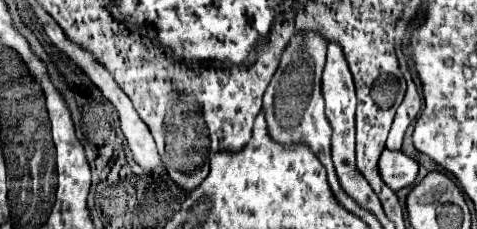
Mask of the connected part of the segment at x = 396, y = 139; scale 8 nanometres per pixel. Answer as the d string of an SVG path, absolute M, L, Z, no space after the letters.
M399 44L399 50L401 50L401 54L399 54L397 58L399 58L403 76L405 76L405 80L407 80L407 92L405 92L405 98L403 98L401 106L397 108L397 114L395 114L395 120L393 120L393 128L391 128L389 138L387 138L387 148L389 148L389 150L399 150L399 148L401 148L401 142L403 142L403 136L405 136L407 126L411 124L411 120L417 118L417 114L419 114L419 110L421 110L421 96L419 96L417 86L413 84L411 74L409 74L409 70L407 70L405 46Z

